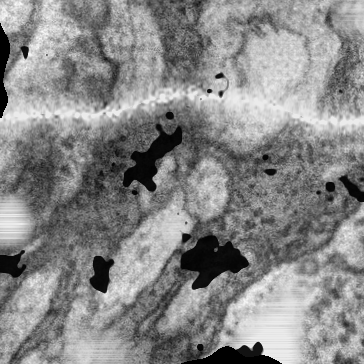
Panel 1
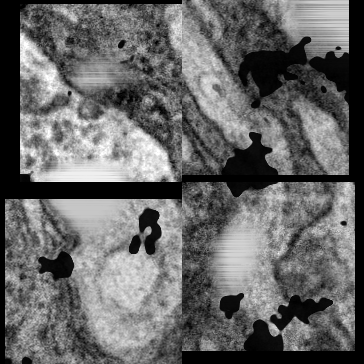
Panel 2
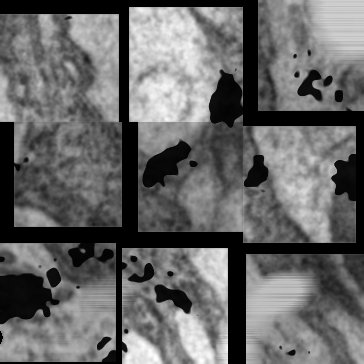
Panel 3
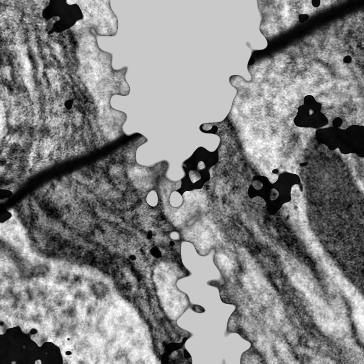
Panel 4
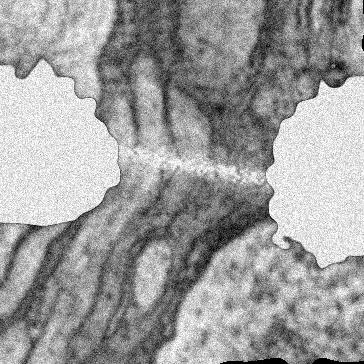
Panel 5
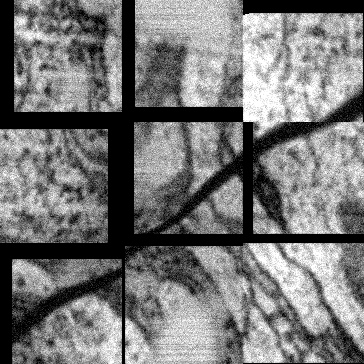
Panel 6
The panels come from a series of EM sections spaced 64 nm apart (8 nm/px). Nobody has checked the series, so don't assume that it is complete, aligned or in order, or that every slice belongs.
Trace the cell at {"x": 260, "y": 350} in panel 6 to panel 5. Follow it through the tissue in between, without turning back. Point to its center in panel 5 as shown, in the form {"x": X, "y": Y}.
{"x": 46, "y": 360}

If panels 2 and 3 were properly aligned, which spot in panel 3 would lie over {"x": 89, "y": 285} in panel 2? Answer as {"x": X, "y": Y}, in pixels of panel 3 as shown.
{"x": 108, "y": 120}

